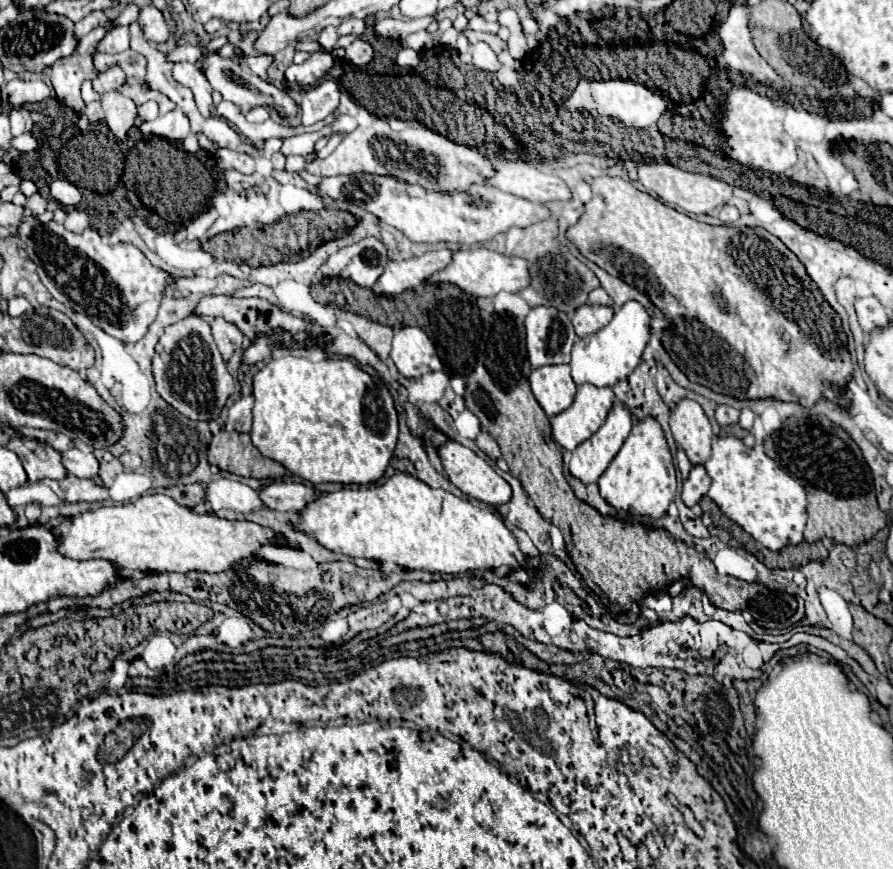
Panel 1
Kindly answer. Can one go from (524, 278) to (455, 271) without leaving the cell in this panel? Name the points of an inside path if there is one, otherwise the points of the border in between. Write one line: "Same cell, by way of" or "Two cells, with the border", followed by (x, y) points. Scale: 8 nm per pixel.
Same cell, by way of (507, 274), (462, 281)

